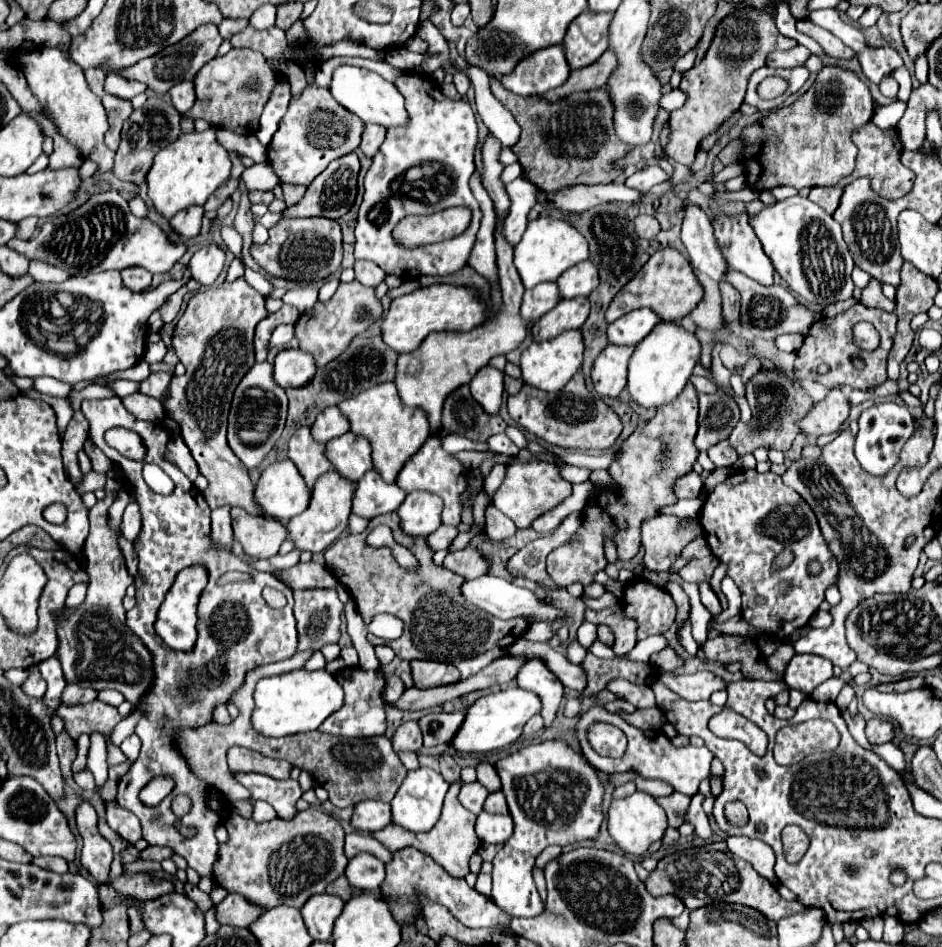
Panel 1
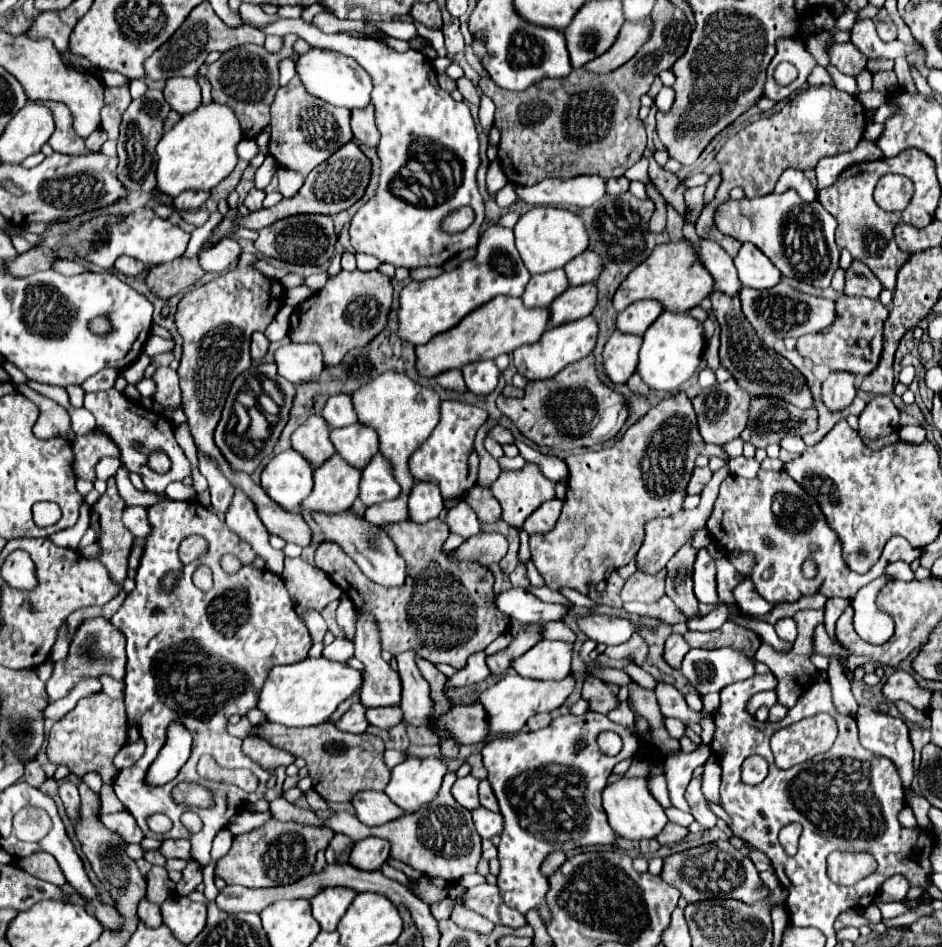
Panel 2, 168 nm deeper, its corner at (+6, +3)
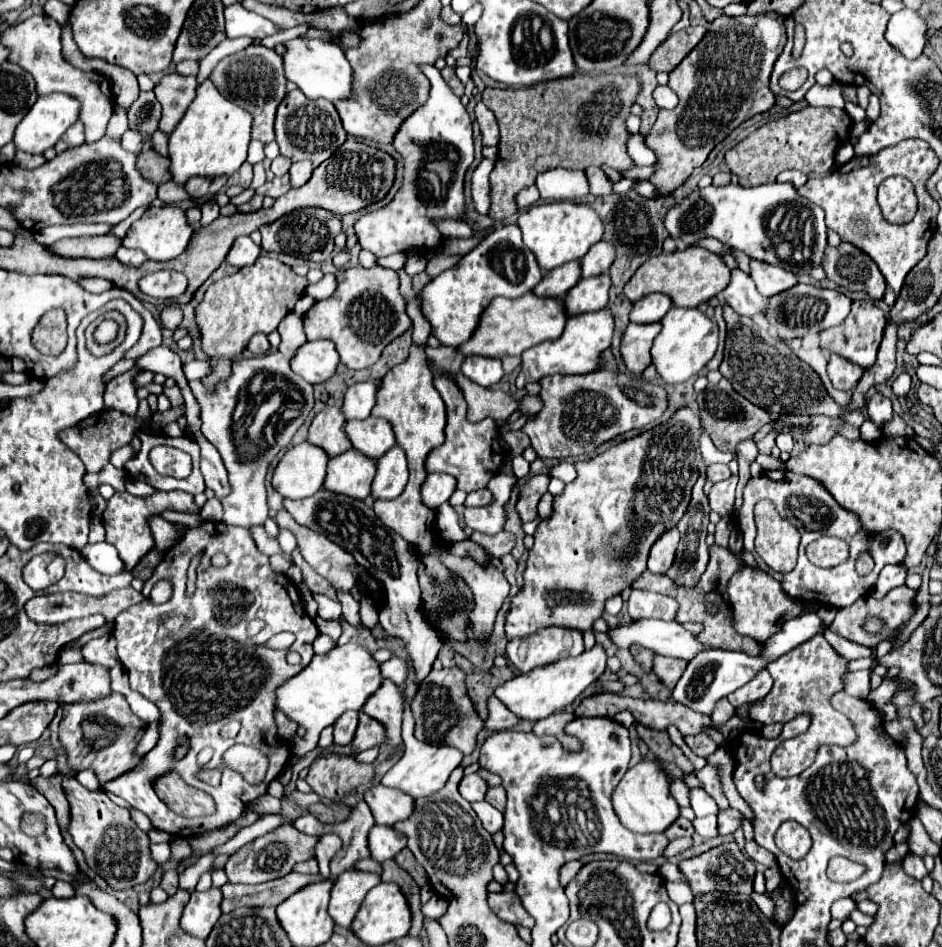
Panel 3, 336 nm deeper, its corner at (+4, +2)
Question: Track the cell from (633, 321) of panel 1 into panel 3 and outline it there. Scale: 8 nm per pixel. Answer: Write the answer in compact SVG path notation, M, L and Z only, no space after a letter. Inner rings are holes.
M652 293L642 297L634 303L634 309L630 313L630 321L634 323L656 323L662 321L662 317L672 307L672 299L666 293Z

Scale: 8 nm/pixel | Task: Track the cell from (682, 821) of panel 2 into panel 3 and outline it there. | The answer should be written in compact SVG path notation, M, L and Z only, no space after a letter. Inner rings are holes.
M708 815L708 817L702 817L702 819L694 819L694 829L702 837L710 837L710 839L716 837L718 835L716 815Z

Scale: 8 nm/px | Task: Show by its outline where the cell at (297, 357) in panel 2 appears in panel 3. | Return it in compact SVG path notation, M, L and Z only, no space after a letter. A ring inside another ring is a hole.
M308 341L292 359L292 371L308 383L324 383L336 373L340 357L332 341Z

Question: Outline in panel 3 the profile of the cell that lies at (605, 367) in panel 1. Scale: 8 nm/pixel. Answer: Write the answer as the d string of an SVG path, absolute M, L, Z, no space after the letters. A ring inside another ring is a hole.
M630 323L624 337L622 337L622 359L626 363L626 367L640 375L650 363L652 363L652 355L650 355L650 347L654 337L660 333L662 325L660 323L648 323L648 325L640 325L640 323Z

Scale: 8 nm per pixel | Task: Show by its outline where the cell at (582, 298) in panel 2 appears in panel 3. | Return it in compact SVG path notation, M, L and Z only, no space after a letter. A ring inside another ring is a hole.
M608 273L580 279L578 285L574 285L572 291L564 299L568 315L580 315L580 313L604 309L608 303L610 283L612 281L610 281Z

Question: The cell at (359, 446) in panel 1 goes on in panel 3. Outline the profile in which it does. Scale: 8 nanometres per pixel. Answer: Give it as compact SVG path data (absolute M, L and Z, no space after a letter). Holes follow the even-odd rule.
M382 417L352 419L346 423L346 435L350 437L352 447L362 451L370 459L380 459L396 445L392 425Z

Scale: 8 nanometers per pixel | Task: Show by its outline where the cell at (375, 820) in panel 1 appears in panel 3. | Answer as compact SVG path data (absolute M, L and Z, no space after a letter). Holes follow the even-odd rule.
M376 785L366 791L366 803L370 805L378 825L394 825L396 821L408 819L414 809L414 799L400 789Z

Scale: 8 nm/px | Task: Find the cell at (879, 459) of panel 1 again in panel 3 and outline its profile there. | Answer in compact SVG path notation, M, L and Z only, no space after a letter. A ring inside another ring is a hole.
M874 393L874 395L868 399L866 409L868 409L870 419L872 419L878 427L882 427L882 425L892 417L892 405L890 405L890 399L884 397L882 393Z

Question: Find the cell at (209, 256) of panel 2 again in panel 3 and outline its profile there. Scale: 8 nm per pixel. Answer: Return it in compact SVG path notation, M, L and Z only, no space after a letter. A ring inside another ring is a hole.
M238 237L226 257L226 261L234 267L246 267L252 265L262 253L262 247L256 245L250 237Z

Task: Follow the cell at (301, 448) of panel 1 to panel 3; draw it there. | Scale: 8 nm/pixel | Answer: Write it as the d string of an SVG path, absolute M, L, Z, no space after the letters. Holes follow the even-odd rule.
M326 407L312 419L308 441L322 447L330 457L336 457L352 447L348 435L344 433L344 423L346 417L340 407Z

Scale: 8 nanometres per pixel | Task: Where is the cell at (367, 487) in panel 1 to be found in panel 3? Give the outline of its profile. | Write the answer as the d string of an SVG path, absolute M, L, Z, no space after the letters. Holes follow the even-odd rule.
M400 447L390 449L378 459L378 473L372 483L374 499L396 499L408 483L408 461Z

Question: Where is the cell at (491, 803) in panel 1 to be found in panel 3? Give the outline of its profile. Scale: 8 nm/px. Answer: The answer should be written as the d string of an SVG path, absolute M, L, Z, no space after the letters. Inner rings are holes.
M490 787L486 793L486 801L494 805L498 811L504 811L506 807L506 791L502 787Z

